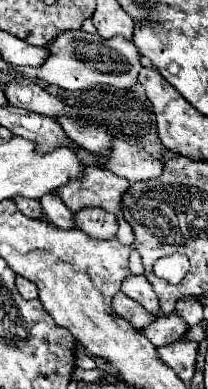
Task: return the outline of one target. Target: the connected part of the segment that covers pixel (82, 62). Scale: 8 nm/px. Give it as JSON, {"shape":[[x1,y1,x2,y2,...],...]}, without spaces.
{"shape":[[68,30,56,38,52,46,46,46,50,50,48,62,38,68,22,70,28,78,40,78,50,84,56,84,64,90,84,90,92,88,96,84,108,84,116,88,132,88,138,80,138,72,142,68,140,64,140,52,134,46,132,40,126,38,110,38,104,40,98,34,88,34,84,30]]}

